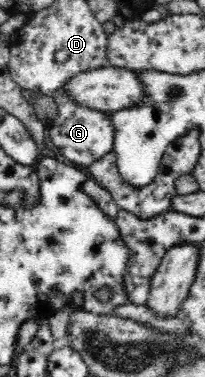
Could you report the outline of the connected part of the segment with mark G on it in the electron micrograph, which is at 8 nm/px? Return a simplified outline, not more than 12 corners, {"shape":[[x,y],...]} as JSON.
{"shape":[[65,89],[47,122],[61,157],[84,170],[113,152],[109,113]]}

